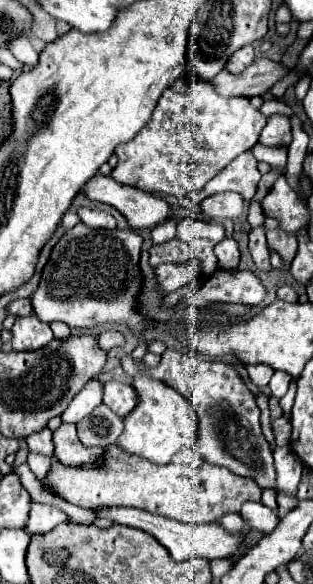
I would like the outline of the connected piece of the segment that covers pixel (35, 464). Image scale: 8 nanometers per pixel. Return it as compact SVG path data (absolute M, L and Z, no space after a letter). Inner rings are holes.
M28 453L28 467L32 469L32 473L42 481L44 477L46 477L46 473L48 473L48 469L50 469L50 463L52 463L52 459L50 457L46 457L46 455L36 455L36 453Z

